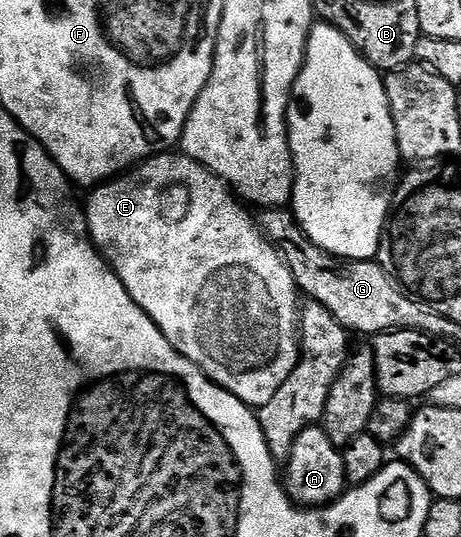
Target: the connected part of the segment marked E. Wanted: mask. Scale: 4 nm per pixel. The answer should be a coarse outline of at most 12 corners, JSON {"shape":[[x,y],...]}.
{"shape":[[169,151],[88,234],[182,356],[249,407],[300,362],[280,250]]}

